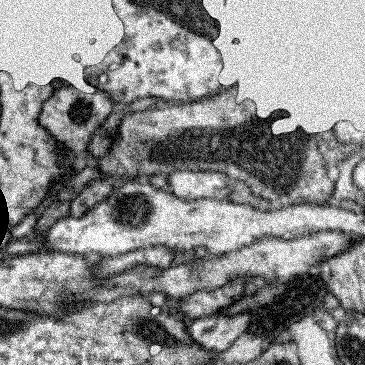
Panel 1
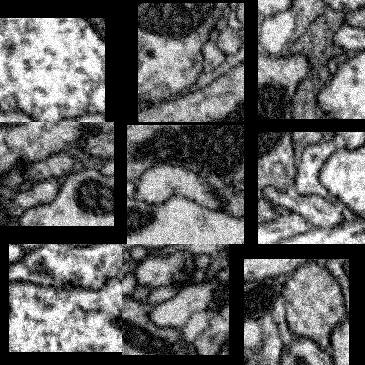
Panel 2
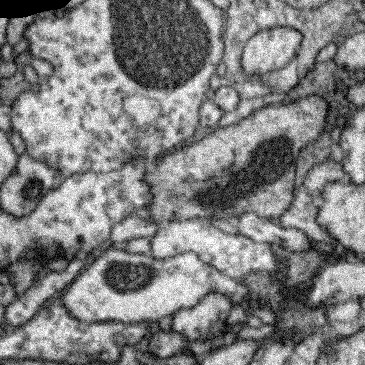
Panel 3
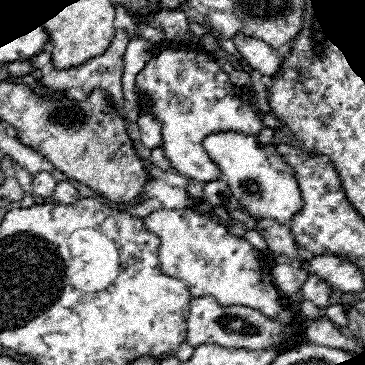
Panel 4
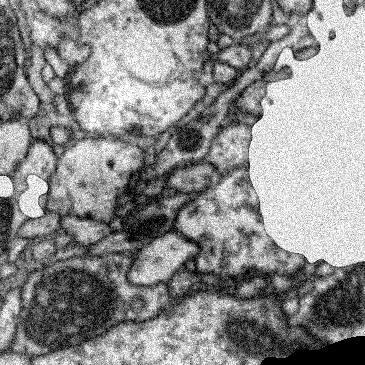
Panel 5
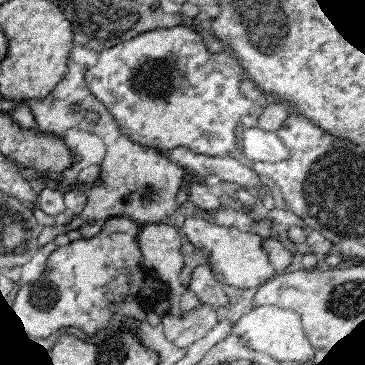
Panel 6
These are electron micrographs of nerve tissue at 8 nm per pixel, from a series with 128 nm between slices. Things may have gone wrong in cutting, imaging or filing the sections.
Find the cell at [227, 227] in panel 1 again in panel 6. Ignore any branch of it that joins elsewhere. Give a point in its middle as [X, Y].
[260, 145]

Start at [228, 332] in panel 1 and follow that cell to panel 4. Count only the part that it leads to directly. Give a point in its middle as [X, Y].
[261, 56]

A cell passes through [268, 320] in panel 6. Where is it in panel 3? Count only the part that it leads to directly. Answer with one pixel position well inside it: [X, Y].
[78, 216]

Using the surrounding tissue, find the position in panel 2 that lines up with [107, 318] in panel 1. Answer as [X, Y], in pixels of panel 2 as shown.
[76, 304]

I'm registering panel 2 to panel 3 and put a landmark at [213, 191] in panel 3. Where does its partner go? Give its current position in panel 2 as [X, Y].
[205, 139]

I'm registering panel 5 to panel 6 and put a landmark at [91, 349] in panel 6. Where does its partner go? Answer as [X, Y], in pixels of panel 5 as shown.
[96, 3]

